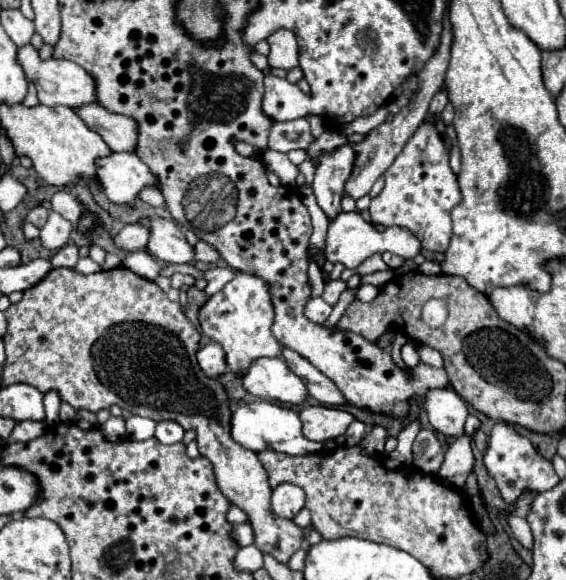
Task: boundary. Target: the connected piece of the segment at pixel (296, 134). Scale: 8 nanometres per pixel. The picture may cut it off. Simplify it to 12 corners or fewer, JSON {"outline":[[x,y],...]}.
{"outline":[[307,119],[273,123],[269,149],[289,153],[313,143]]}

